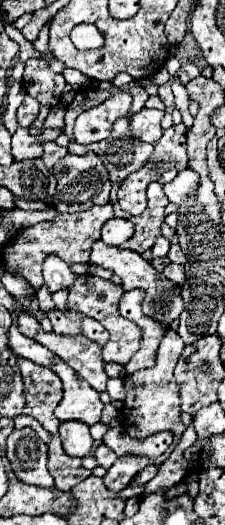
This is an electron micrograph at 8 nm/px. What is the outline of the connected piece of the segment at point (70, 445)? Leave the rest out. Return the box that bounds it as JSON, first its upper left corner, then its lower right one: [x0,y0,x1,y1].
[60,421,94,457]

